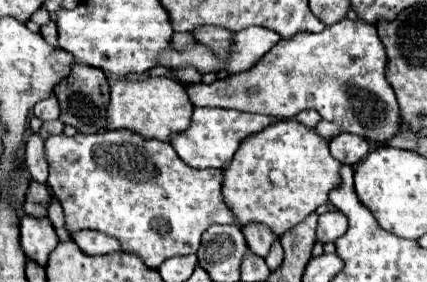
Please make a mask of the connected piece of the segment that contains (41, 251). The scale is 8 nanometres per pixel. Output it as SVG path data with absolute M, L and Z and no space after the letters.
M24 214L20 220L20 244L30 260L46 266L50 252L58 244L58 236L48 218L30 218Z

